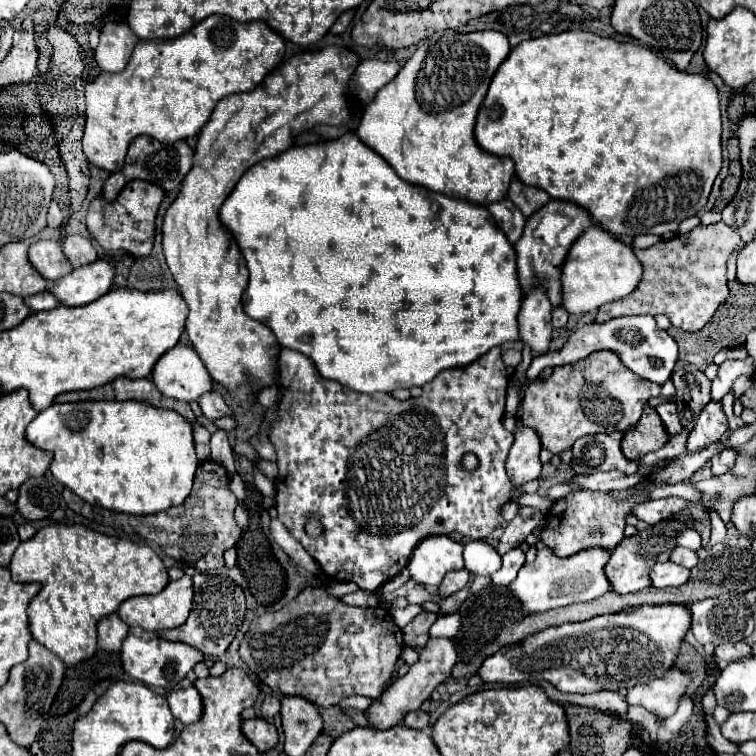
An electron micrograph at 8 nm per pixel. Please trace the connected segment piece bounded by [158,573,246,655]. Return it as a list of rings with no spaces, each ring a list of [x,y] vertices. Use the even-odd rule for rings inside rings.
[[[196,573],[194,575],[194,605],[192,605],[188,621],[180,625],[178,629],[158,633],[158,637],[166,641],[180,641],[180,643],[192,645],[204,655],[222,655],[232,643],[238,627],[242,625],[244,613],[246,613],[244,593],[232,579],[222,577],[222,575]]]

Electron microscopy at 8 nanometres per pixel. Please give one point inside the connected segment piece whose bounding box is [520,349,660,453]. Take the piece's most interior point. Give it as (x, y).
(598, 394)

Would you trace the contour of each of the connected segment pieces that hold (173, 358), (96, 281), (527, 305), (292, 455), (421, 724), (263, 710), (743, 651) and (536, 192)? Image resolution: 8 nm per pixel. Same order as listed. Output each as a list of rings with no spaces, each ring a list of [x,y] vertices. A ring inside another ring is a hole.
[[[184,343],[166,351],[152,369],[152,383],[164,397],[196,401],[202,393],[212,391],[212,379],[198,353]]]
[[[98,259],[94,261],[94,265],[74,269],[58,281],[50,281],[48,291],[60,301],[60,305],[82,307],[106,295],[112,287],[112,277],[112,265]]]
[[[532,289],[522,301],[518,313],[518,333],[520,339],[538,353],[548,351],[552,343],[552,323],[550,323],[550,301],[542,289]]]
[[[498,347],[490,349],[472,365],[438,373],[434,381],[424,385],[418,399],[408,401],[398,401],[386,393],[356,393],[338,381],[318,377],[314,363],[290,349],[282,349],[278,365],[282,389],[278,405],[280,421],[270,431],[270,441],[276,443],[280,471],[276,477],[278,519],[330,579],[354,581],[360,589],[376,591],[408,565],[412,551],[422,539],[450,533],[460,533],[468,539],[486,539],[504,523],[500,515],[502,507],[512,501],[512,485],[504,461],[514,435],[502,425],[508,373]],[[466,453],[478,457],[474,471],[462,467]],[[316,515],[326,531],[322,537],[310,539],[304,525]]]
[[[412,711],[404,717],[402,721],[406,727],[412,727],[412,729],[426,729],[428,727],[428,713],[424,711]]]
[[[268,695],[268,697],[262,701],[262,705],[260,705],[260,715],[262,715],[264,719],[272,719],[274,715],[278,715],[278,711],[280,711],[280,699],[274,697],[274,695]]]
[[[738,641],[738,643],[722,643],[716,647],[716,655],[724,661],[740,661],[748,655],[752,655],[752,647],[744,641]]]
[[[514,177],[514,181],[510,183],[510,197],[508,199],[522,211],[524,217],[530,217],[532,213],[542,209],[550,201],[550,195],[546,195],[538,187],[524,185],[520,179]]]

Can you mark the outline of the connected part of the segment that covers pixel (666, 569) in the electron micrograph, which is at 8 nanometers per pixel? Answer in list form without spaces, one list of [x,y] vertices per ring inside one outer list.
[[[666,561],[666,563],[658,563],[654,565],[652,573],[652,585],[654,587],[660,587],[660,589],[666,589],[666,587],[680,587],[688,581],[690,577],[690,571],[682,565],[676,565],[672,561]]]

